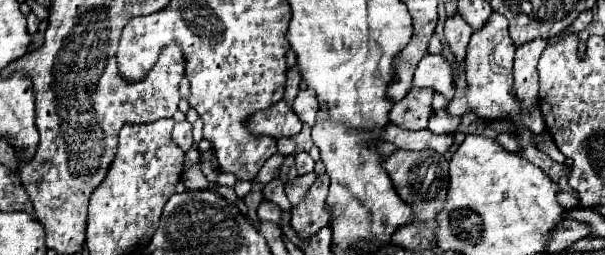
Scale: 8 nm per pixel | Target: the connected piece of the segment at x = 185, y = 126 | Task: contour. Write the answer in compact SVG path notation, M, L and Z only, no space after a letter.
M181 121L181 123L175 123L173 127L173 141L183 149L183 151L189 151L191 147L191 123L189 121Z

